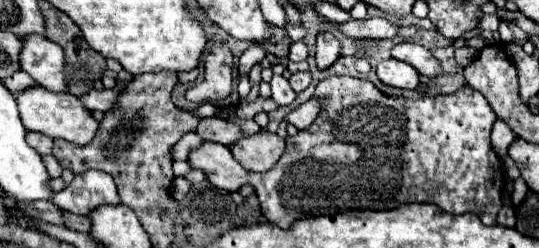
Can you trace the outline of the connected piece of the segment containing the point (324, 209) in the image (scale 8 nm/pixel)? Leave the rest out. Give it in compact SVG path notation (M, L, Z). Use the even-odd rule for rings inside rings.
M332 75L318 83L314 99L322 101L322 109L314 123L308 129L298 131L298 135L286 137L286 205L282 193L284 161L278 161L266 173L252 173L232 157L226 145L204 141L188 155L188 163L194 169L204 169L208 181L218 189L238 191L242 185L252 185L260 197L264 217L282 229L292 227L294 221L304 217L342 213L350 209L394 209L406 201L434 203L448 213L470 211L476 213L484 225L496 223L496 215L502 207L506 177L502 173L502 161L490 143L496 113L480 91L466 85L452 95L406 99L388 97L366 79Z

